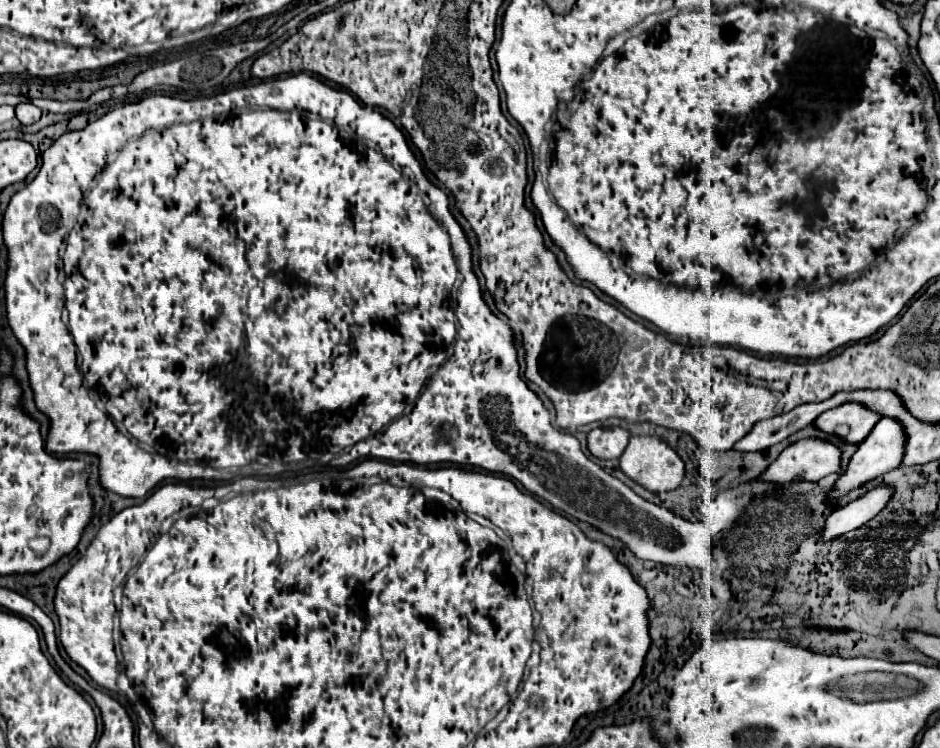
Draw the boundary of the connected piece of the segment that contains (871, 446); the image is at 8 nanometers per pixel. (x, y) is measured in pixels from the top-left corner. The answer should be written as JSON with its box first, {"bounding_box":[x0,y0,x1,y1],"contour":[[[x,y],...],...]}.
{"bounding_box":[826,418,906,506],"contour":[[[882,418],[878,420],[878,424],[874,426],[874,430],[866,436],[866,440],[862,444],[858,444],[858,450],[856,454],[850,458],[848,462],[848,468],[838,476],[838,480],[834,482],[834,488],[828,492],[826,496],[826,504],[830,506],[832,502],[838,502],[840,498],[844,498],[848,492],[864,486],[866,482],[894,470],[900,466],[902,462],[902,454],[904,454],[904,444],[906,444],[906,436],[904,436],[904,430],[902,426],[892,420],[892,418]]]}

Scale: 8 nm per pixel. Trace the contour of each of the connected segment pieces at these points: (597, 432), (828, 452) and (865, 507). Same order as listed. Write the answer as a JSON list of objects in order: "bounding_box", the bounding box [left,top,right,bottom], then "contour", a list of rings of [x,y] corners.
[{"bounding_box":[588,426,630,460],"contour":[[[616,426],[616,428],[594,428],[588,432],[588,450],[594,458],[600,460],[612,460],[620,458],[624,448],[628,446],[630,434],[628,430]]]},{"bounding_box":[762,438,842,486],"contour":[[[806,438],[780,452],[780,456],[764,470],[762,482],[784,486],[794,480],[816,482],[832,472],[842,472],[840,450],[824,440]]]},{"bounding_box":[820,486,892,542],"contour":[[[880,486],[876,490],[870,490],[866,496],[842,506],[842,508],[836,508],[826,518],[820,540],[822,542],[834,540],[834,538],[838,538],[850,530],[862,528],[868,520],[872,520],[886,506],[886,502],[890,500],[890,494],[892,494],[890,488]]]}]

